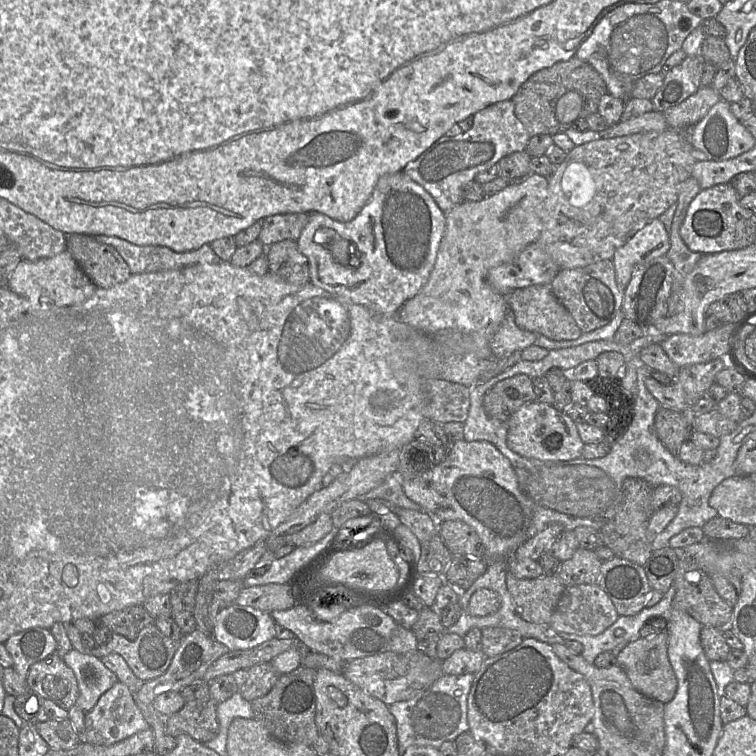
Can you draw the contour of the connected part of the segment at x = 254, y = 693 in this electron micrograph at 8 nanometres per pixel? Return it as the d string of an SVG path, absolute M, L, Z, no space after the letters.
M271 662L254 665L248 668L247 672L247 680L239 688L239 693L249 702L265 696L273 688L280 676Z

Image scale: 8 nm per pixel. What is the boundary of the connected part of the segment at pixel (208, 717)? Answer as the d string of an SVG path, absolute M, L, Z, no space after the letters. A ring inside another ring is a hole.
M213 699L186 702L180 711L165 717L166 734L173 737L187 734L200 743L211 741L219 732L217 705Z

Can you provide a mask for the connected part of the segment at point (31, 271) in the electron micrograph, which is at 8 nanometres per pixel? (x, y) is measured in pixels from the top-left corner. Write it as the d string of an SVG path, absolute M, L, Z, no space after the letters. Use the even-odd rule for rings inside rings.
M68 251L36 261L22 259L9 278L8 288L31 303L50 308L71 308L80 305L97 289Z

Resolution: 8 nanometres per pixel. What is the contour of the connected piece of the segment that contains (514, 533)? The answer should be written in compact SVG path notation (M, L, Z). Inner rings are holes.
M488 441L450 444L442 463L414 479L403 480L402 488L437 522L459 520L470 525L484 544L486 559L504 558L527 540L532 509L520 492L510 461Z

